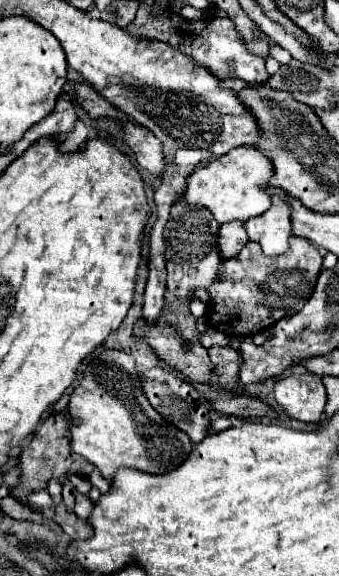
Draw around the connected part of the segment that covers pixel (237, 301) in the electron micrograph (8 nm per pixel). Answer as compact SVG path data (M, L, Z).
M302 237L292 239L292 251L280 257L266 257L258 243L246 243L246 247L220 269L220 283L210 287L208 293L212 297L212 309L208 313L208 321L212 327L226 335L254 335L272 327L284 315L292 315L300 311L310 293L314 291L318 273L322 269L322 257L310 241L302 241Z

